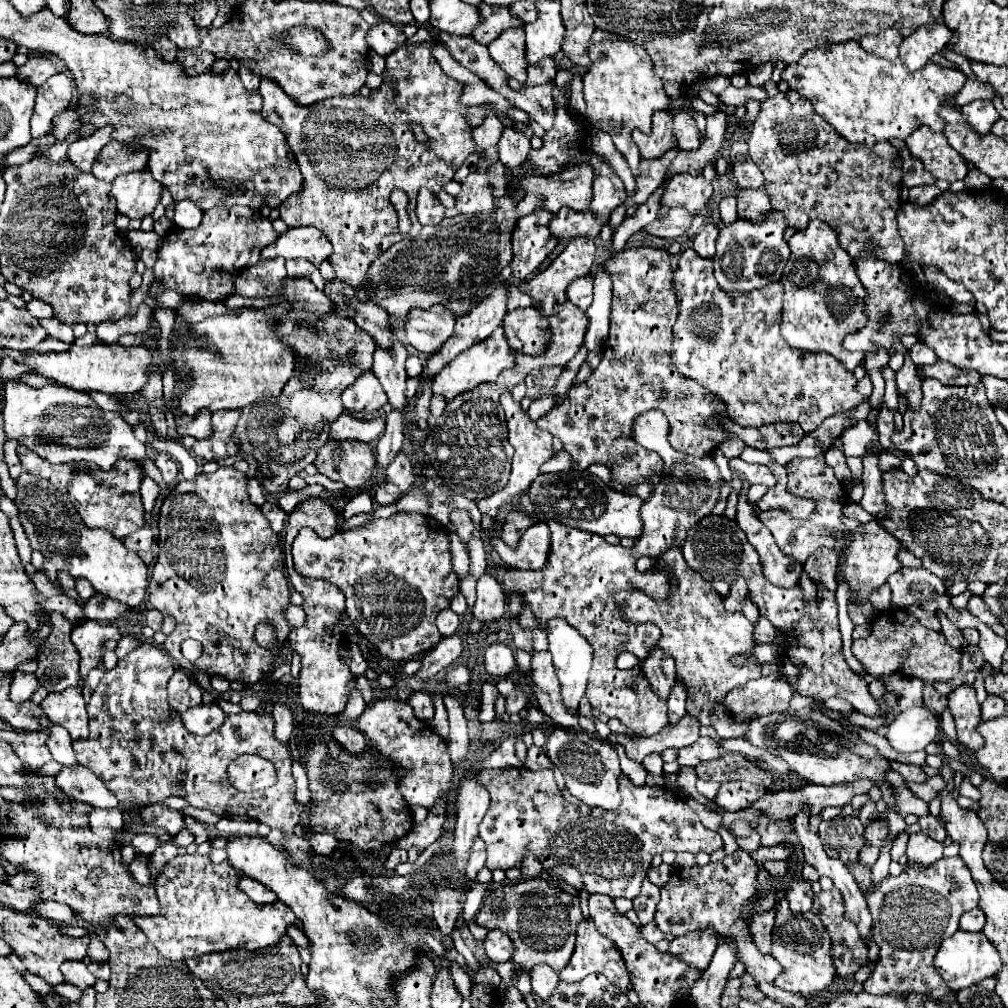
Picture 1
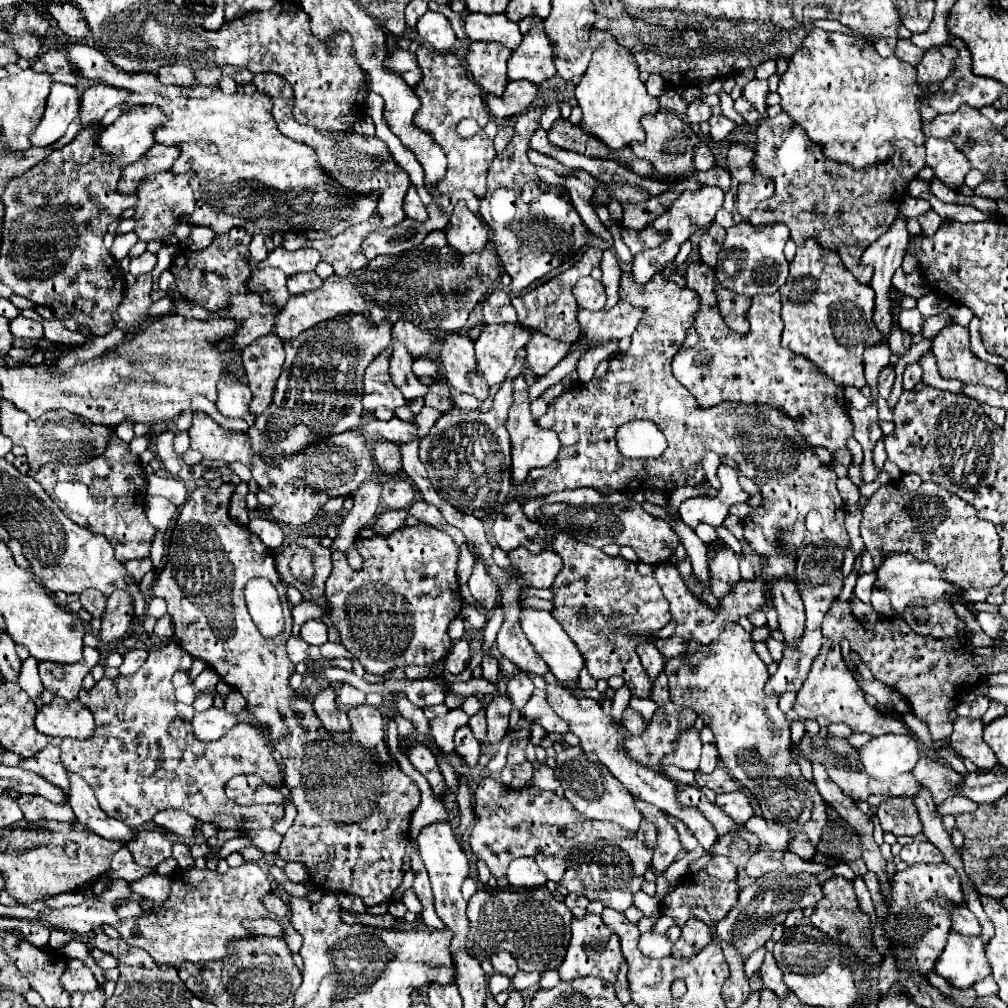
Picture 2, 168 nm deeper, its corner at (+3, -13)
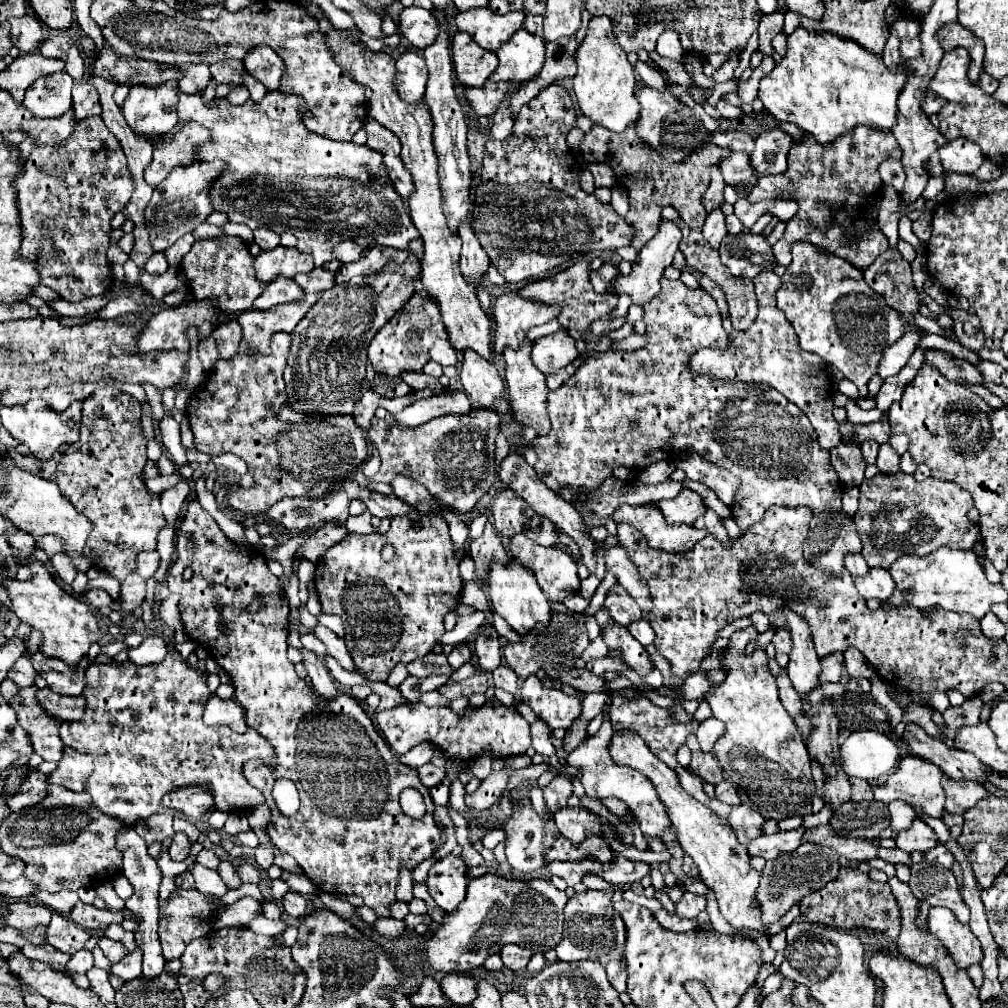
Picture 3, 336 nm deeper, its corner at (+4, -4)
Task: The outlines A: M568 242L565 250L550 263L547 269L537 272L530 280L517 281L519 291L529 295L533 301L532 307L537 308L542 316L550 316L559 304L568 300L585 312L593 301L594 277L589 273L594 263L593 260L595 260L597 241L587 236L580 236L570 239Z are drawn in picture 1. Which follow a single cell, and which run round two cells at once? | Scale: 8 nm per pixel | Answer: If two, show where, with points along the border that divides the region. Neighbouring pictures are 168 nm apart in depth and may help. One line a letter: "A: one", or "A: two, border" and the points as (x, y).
A: two, border (588, 274), (580, 275), (567, 287), (565, 293), (568, 299)

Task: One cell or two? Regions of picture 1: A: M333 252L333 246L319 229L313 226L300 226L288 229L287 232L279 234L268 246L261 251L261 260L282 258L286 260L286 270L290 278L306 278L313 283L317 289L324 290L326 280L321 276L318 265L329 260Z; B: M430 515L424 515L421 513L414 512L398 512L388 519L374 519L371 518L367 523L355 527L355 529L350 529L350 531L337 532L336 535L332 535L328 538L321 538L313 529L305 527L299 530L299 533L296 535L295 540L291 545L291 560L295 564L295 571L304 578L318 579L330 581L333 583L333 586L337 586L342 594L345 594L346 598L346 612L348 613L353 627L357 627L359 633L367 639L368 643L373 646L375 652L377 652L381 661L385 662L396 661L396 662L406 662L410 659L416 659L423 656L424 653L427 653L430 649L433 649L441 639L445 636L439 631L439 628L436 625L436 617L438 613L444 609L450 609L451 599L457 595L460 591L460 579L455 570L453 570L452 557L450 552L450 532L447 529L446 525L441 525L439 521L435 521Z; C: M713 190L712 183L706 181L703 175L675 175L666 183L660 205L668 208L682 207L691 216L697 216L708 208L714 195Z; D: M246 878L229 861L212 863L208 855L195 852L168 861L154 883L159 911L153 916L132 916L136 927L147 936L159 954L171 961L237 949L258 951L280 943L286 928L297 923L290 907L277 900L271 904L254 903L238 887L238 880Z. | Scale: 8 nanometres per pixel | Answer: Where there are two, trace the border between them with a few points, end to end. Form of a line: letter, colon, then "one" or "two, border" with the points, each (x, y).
A: two, border (286, 260), (288, 258), (304, 258), (317, 266)
B: one
C: one
D: one

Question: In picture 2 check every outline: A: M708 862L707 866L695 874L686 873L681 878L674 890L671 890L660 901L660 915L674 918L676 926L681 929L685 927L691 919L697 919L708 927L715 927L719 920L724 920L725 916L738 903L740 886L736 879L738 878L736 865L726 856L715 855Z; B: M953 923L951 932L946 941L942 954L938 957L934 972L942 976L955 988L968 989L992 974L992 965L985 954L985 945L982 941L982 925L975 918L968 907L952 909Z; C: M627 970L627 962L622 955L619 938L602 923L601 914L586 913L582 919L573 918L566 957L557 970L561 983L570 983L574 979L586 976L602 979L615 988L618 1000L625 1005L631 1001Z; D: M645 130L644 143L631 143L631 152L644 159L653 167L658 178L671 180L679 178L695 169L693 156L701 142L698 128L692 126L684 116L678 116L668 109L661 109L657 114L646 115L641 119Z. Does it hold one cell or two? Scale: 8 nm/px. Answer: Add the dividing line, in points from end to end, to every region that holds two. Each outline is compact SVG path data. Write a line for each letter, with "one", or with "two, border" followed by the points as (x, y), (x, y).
A: one
B: two, border (951, 931), (961, 935), (978, 935), (980, 937)
C: one
D: one

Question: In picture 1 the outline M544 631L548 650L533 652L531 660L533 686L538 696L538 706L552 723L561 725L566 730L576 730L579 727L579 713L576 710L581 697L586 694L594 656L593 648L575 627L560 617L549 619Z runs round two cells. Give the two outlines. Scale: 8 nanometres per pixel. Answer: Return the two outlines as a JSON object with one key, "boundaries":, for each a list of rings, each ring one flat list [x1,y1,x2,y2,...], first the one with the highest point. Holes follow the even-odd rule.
{"boundaries":[[[552,617,545,625,545,636,548,642,549,654,552,656,552,664,555,668,558,682,561,685,562,700,566,710,572,712,578,709,580,699,586,694,588,679,590,679,590,669,594,656,593,648,587,639,577,632,566,620,560,617]],[[549,650,533,652,531,660,533,686,538,696,538,706,552,723,561,725,566,730,579,727,578,711,566,710,562,700,561,685,558,682,552,656]]]}

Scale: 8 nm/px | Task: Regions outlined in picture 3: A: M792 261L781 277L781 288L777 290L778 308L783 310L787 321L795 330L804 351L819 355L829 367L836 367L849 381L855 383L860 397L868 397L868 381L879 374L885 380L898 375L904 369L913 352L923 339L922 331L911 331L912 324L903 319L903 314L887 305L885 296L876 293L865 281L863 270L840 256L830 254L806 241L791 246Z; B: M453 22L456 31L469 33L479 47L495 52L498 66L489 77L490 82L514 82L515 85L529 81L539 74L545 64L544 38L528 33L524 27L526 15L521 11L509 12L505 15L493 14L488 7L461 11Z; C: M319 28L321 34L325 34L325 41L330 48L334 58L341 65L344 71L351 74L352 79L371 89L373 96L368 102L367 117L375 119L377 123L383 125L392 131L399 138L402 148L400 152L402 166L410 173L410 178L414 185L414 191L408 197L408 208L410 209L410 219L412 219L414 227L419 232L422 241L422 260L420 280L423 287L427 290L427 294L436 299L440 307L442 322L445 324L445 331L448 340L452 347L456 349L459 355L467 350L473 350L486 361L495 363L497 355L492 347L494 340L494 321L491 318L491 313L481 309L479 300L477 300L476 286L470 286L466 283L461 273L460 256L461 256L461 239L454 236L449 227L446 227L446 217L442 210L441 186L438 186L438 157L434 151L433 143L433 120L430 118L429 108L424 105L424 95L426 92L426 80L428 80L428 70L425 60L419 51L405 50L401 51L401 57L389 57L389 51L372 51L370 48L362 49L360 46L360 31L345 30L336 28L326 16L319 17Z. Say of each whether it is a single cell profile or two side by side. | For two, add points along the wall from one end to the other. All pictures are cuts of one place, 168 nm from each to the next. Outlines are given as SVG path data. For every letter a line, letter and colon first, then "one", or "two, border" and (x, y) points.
A: two, border (910, 330), (902, 334), (883, 353), (878, 362), (878, 373)
B: two, border (523, 28), (517, 30), (493, 51)
C: two, border (395, 57), (392, 85), (397, 95), (407, 104), (418, 104), (423, 101)

